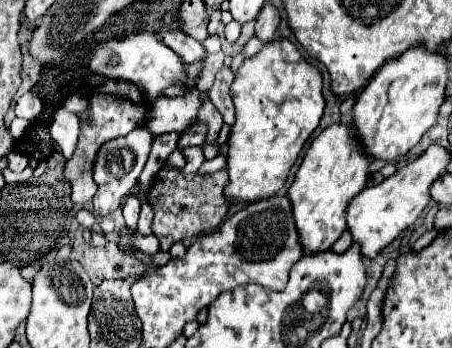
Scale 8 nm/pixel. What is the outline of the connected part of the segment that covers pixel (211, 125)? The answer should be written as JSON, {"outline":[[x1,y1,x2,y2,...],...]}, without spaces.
{"outline":[[202,91,202,103,198,107,198,115,194,119,194,123,200,123,200,125,206,125,208,133,206,133,206,141,204,145,208,143,214,143,218,139,218,133,220,133,220,127,222,127,222,115,220,111,214,107,214,103,210,101,210,95,208,91]]}

